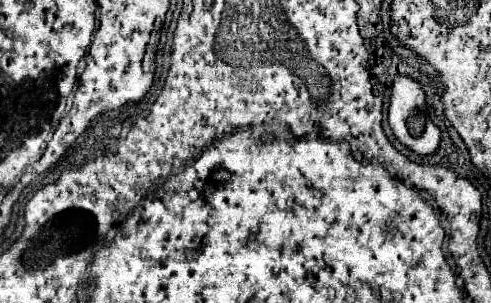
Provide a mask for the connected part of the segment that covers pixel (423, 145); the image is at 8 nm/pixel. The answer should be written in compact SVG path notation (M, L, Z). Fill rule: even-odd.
M395 77L391 85L391 105L389 105L389 127L393 129L395 137L399 139L401 145L411 149L413 153L427 157L437 151L439 145L439 129L433 125L433 121L425 113L425 93L419 89L419 85L411 77ZM415 115L421 115L415 119Z

